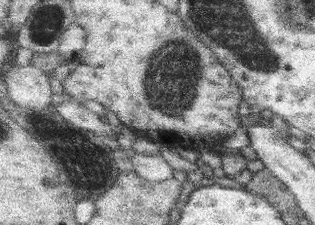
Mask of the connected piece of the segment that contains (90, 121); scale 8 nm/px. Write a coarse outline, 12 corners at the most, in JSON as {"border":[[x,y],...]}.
{"border":[[63,100],[54,110],[79,129],[118,137],[101,115],[81,101]]}

